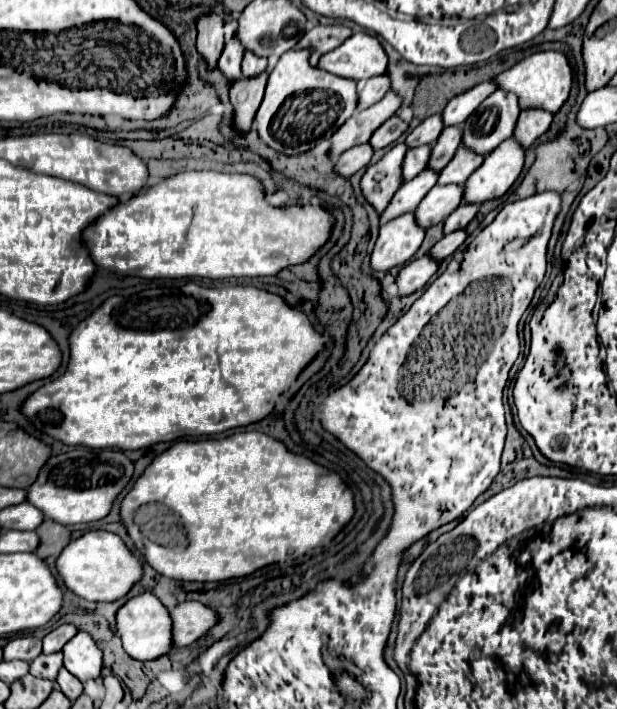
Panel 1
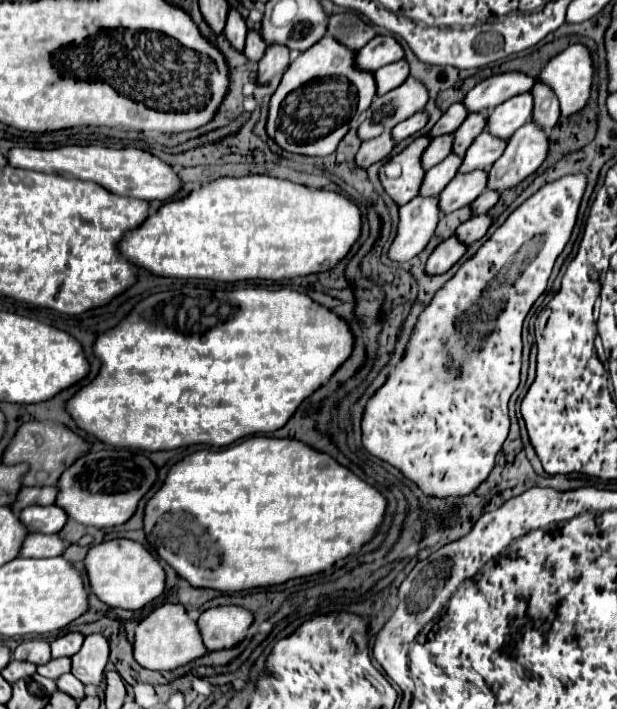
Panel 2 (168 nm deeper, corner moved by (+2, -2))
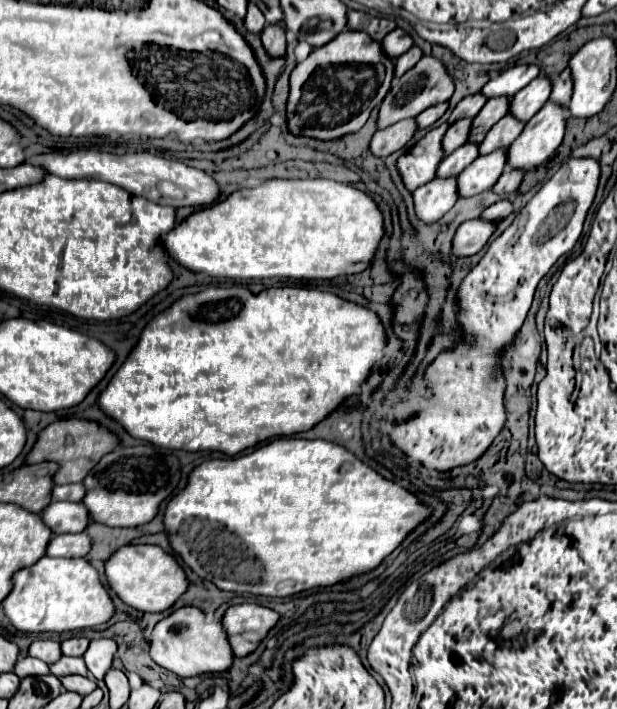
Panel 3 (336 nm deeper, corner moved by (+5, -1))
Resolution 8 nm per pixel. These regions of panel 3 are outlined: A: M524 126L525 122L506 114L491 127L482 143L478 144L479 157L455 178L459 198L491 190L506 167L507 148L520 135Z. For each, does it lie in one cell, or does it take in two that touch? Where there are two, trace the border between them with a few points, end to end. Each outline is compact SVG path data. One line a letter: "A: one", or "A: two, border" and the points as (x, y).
A: two, border (506, 149), (497, 148), (479, 156)

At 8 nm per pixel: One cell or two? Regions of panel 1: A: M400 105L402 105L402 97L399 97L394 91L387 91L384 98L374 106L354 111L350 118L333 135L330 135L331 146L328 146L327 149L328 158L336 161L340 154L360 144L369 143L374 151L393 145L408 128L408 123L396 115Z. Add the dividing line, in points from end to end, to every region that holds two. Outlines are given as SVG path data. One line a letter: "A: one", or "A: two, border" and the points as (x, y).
A: two, border (395, 115), (385, 119), (372, 132), (367, 139), (368, 142)

